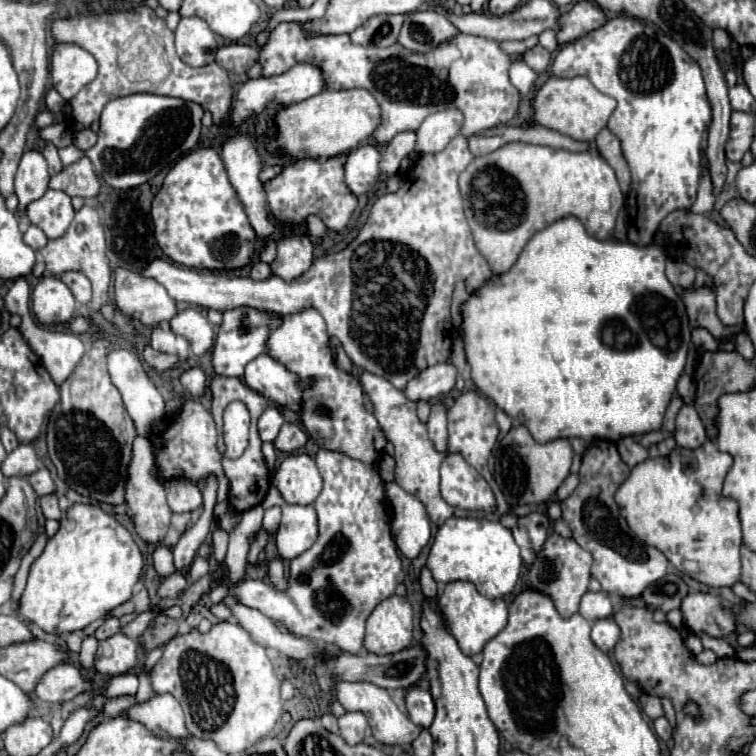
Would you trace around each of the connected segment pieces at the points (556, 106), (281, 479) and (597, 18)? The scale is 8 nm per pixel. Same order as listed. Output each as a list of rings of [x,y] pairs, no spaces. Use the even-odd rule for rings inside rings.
[[[550,77],[536,93],[534,101],[534,119],[538,125],[546,129],[564,133],[578,141],[594,141],[596,135],[606,127],[608,117],[612,115],[616,101],[604,93],[600,93],[586,77],[572,77],[572,79],[558,79]]]
[[[306,453],[288,455],[274,473],[272,485],[282,493],[286,503],[310,505],[322,489],[322,477],[316,461]]]
[[[580,1],[576,3],[570,11],[562,13],[560,17],[560,31],[558,31],[558,43],[568,43],[568,41],[576,41],[582,35],[600,29],[600,25],[604,25],[608,21],[606,13],[590,3],[590,1]]]

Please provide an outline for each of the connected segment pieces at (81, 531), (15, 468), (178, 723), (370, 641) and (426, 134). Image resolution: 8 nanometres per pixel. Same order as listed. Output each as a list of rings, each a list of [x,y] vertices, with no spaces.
[[[74,503],[60,519],[58,533],[30,567],[28,585],[20,599],[20,613],[52,635],[80,631],[130,601],[142,569],[142,551],[122,523],[98,505]]]
[[[32,445],[16,447],[2,463],[4,477],[28,477],[40,469],[40,459]]]
[[[170,693],[152,695],[144,703],[134,703],[126,709],[124,715],[132,721],[142,723],[158,737],[188,737],[180,703]]]
[[[406,597],[384,599],[366,621],[364,649],[376,655],[398,653],[412,643],[414,611]]]
[[[444,109],[424,119],[424,123],[418,127],[418,143],[416,153],[438,153],[442,151],[452,137],[460,133],[464,117],[458,109]]]

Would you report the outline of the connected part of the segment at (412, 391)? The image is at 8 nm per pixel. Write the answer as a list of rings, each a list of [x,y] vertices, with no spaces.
[[[450,361],[438,363],[428,367],[420,375],[416,375],[408,383],[404,393],[412,401],[420,401],[420,399],[432,401],[432,399],[448,395],[456,385],[456,377],[458,377],[458,369]]]

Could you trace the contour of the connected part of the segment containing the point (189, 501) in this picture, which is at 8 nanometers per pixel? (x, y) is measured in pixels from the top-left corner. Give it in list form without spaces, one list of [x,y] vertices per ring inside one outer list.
[[[188,479],[166,481],[164,489],[166,489],[168,505],[170,505],[170,509],[174,513],[194,511],[196,507],[202,505],[202,493],[200,493],[200,489],[194,483],[190,483]]]

